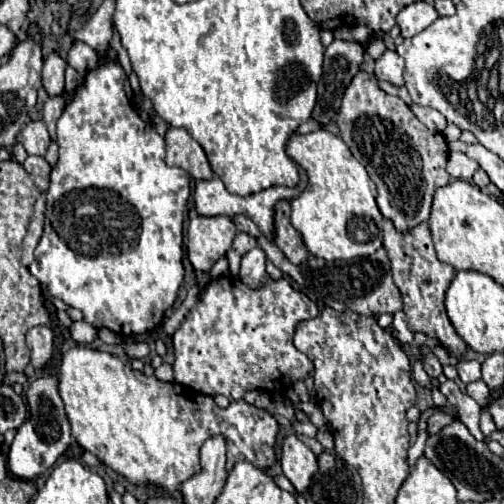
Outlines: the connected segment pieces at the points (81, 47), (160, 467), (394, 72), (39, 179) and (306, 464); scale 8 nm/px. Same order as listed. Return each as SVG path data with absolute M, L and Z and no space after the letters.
M73 42L71 50L67 54L67 62L79 74L87 74L89 70L93 70L99 64L99 56L97 56L97 52L91 46L87 46L83 42Z
M73 346L63 354L59 362L59 396L65 404L65 414L71 424L71 434L79 446L95 454L105 466L113 468L133 484L157 484L169 492L177 490L187 478L199 472L199 448L215 434L227 438L227 470L233 468L237 460L249 460L257 468L269 468L275 462L275 438L277 422L275 418L243 400L233 402L229 408L219 408L211 396L195 392L177 382L161 382L155 376L145 376L133 370L129 362L121 362L109 352L101 352L89 346Z
M387 50L379 60L375 60L375 76L379 80L387 80L389 84L403 86L403 74L405 74L405 62L397 56L397 52Z
M27 156L27 160L23 162L23 168L31 176L39 192L45 192L49 186L49 172L51 172L49 162L43 156Z
M291 434L281 442L281 466L289 482L303 492L317 470L317 458L295 434Z

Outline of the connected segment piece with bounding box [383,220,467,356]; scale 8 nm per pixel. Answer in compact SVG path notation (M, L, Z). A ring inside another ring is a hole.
M387 220L385 228L383 228L383 236L385 236L383 246L385 246L385 250L389 254L389 260L391 260L393 280L395 280L395 284L401 290L401 296L403 296L403 312L407 314L409 328L413 332L425 332L429 336L435 336L445 346L449 346L455 356L461 356L467 346L455 334L455 328L451 326L451 322L445 314L445 304L443 304L445 290L451 284L451 280L455 276L455 270L449 264L439 262L427 224L417 226L409 234L399 234L393 228L393 224Z

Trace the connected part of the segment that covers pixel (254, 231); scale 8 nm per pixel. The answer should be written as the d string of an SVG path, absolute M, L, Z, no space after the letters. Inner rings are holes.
M235 216L233 222L235 222L235 226L237 226L239 232L247 232L247 234L251 234L253 238L259 238L259 236L261 236L259 226L255 226L255 222L251 222L247 216Z

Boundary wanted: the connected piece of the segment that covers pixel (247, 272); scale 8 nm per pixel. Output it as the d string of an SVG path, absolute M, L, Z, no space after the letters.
M259 246L253 248L251 252L247 252L247 254L241 258L241 272L239 272L239 278L243 280L245 286L251 286L251 288L265 286L265 282L267 282L265 254L263 254L263 250L261 250Z

